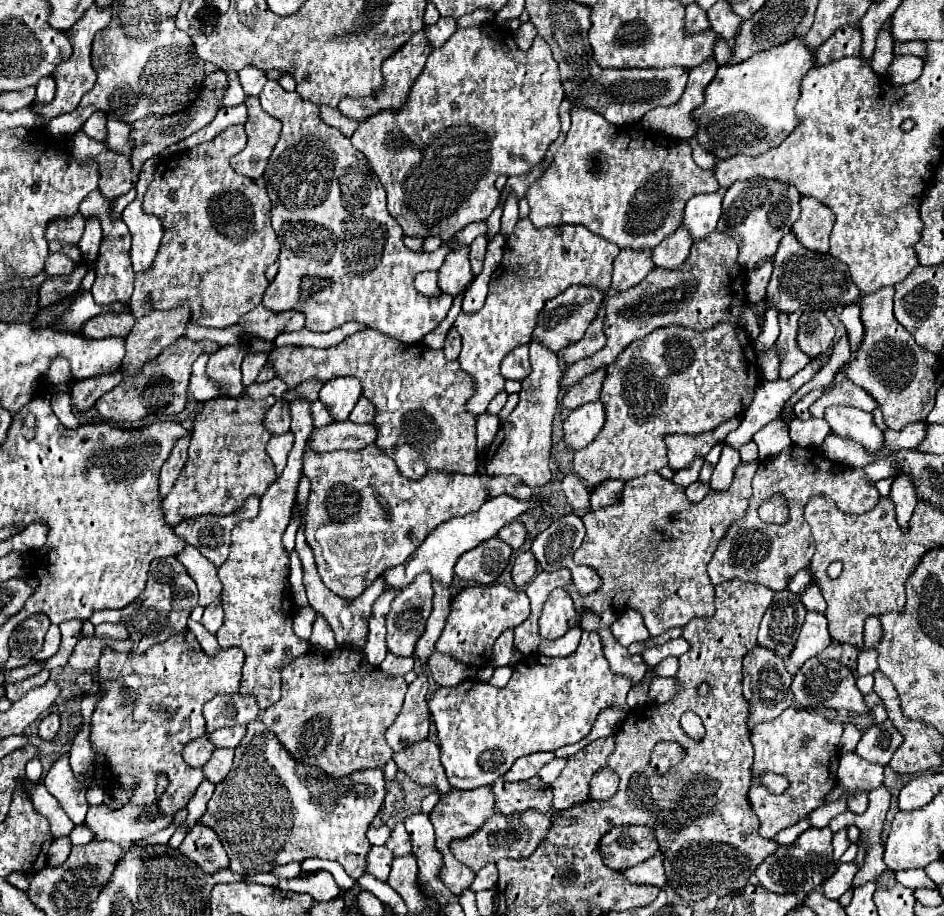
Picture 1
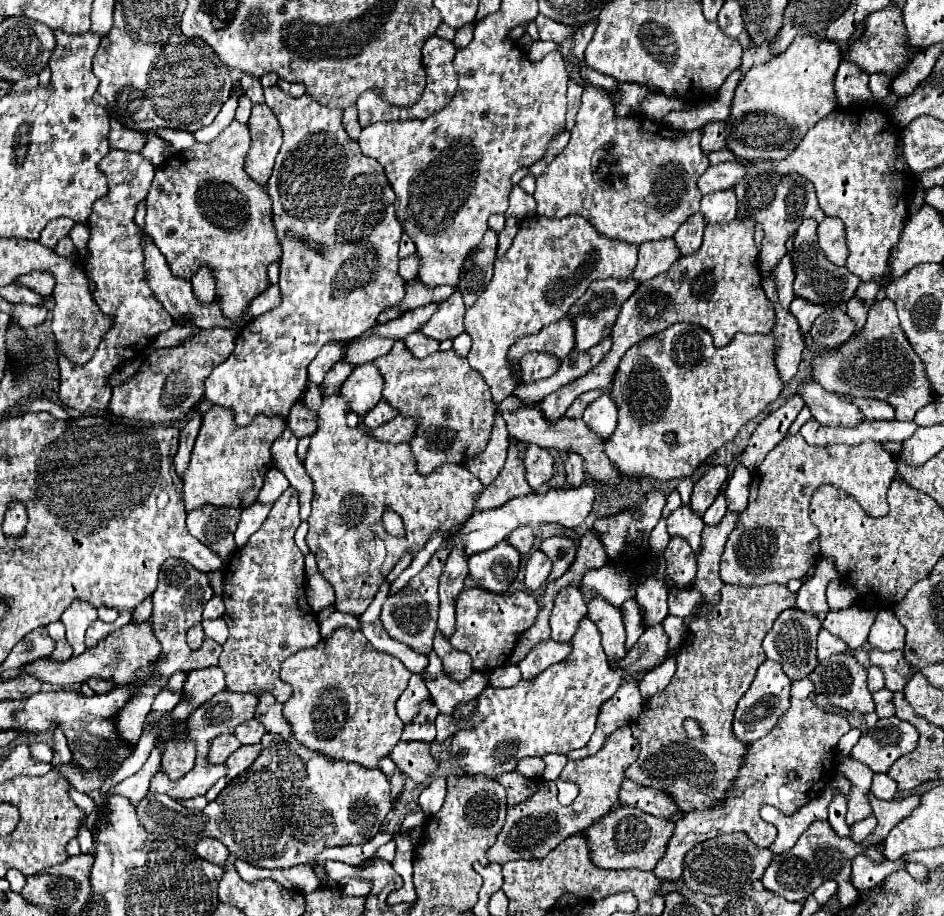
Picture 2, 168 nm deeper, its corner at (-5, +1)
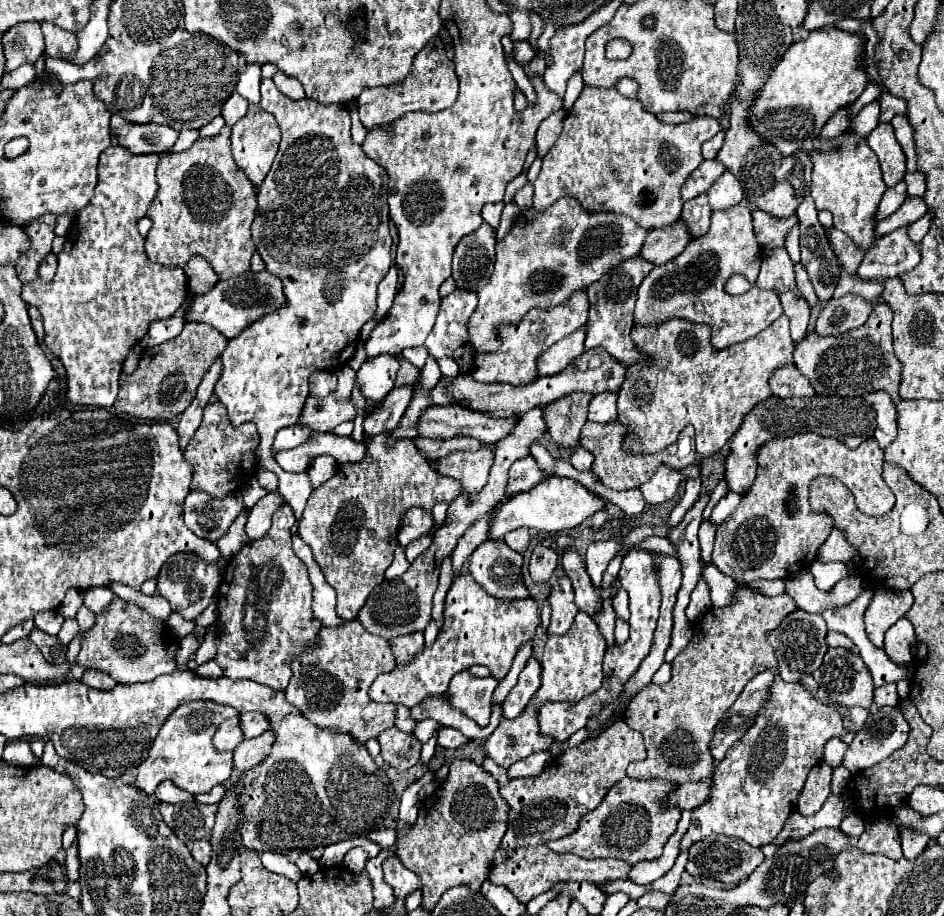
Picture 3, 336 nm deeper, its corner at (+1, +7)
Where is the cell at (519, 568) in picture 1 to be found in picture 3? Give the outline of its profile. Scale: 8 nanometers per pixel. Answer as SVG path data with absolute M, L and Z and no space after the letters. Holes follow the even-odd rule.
M537 544L529 558L529 576L533 578L533 582L547 582L555 566L557 566L557 554L551 548Z

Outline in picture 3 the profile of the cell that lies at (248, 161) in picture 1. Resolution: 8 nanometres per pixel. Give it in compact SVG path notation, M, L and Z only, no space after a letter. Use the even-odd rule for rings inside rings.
M249 104L247 114L233 126L233 134L231 134L233 158L235 158L237 166L247 174L247 178L251 182L255 182L255 186L259 186L263 182L263 178L267 176L271 162L279 148L279 138L281 138L281 132L279 132L275 118L269 112L265 112L259 104Z

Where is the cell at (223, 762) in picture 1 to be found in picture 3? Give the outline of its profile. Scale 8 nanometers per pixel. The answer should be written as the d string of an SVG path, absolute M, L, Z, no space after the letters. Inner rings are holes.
M269 730L257 738L251 740L243 740L235 750L233 750L233 762L235 762L235 770L237 772L245 772L249 768L253 768L255 764L259 764L271 750L271 742L275 740L275 734L271 734Z

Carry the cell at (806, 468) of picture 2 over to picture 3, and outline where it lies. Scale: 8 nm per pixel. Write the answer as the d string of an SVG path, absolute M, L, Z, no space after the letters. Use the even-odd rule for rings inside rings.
M795 434L767 442L759 450L757 460L757 478L747 494L743 494L743 500L735 512L719 524L711 554L713 564L737 584L787 578L815 560L817 548L825 542L833 522L827 514L813 514L809 510L807 498L811 478L833 476L837 480L845 480L855 500L861 500L861 512L867 516L883 516L895 504L895 496L881 478L883 450L875 438L861 442L859 448L849 448L837 438ZM789 494L797 496L793 500L793 510L789 504Z

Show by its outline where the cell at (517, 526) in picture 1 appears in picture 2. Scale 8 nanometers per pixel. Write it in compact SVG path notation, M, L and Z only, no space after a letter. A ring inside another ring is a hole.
M517 528L517 530L513 530L513 532L509 534L507 542L509 542L513 548L517 548L521 554L527 554L527 552L531 552L533 542L535 542L533 530L531 530L531 528Z

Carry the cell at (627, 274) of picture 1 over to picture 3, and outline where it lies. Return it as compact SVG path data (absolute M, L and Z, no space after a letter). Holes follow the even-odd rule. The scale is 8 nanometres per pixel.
M675 222L675 226L667 226L663 230L651 230L645 238L645 244L639 250L639 256L653 266L667 264L673 260L679 252L685 250L691 236L687 234L687 226L681 222Z

